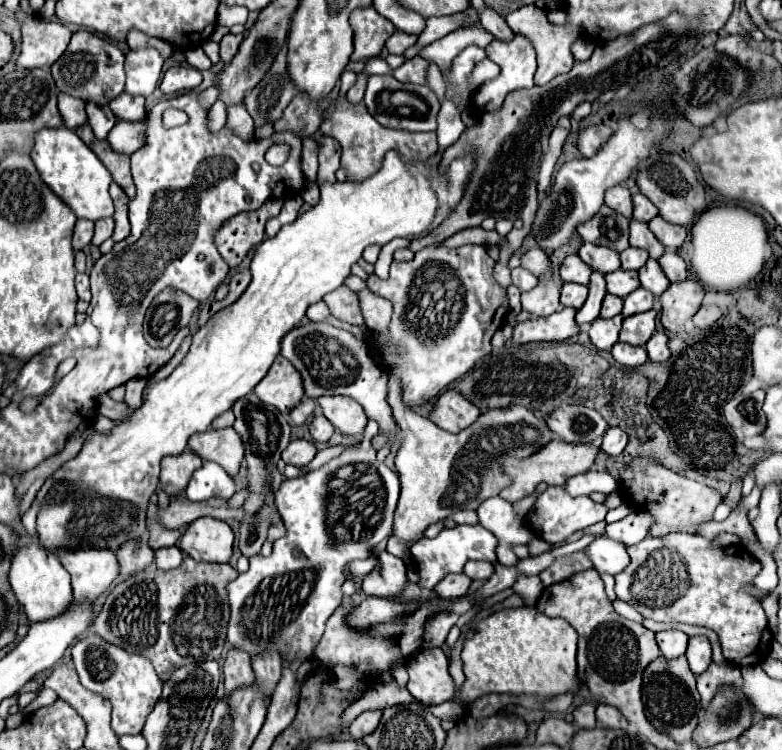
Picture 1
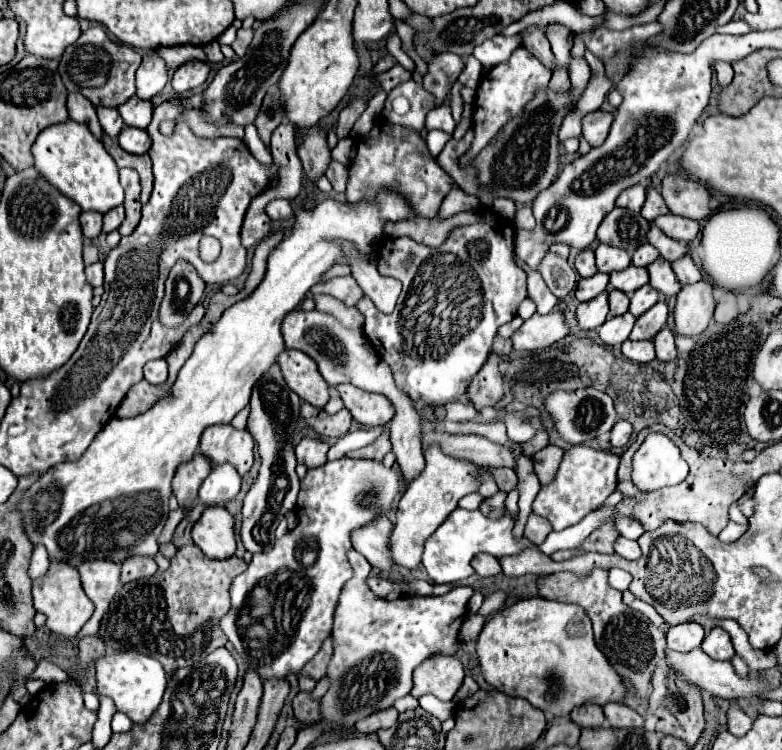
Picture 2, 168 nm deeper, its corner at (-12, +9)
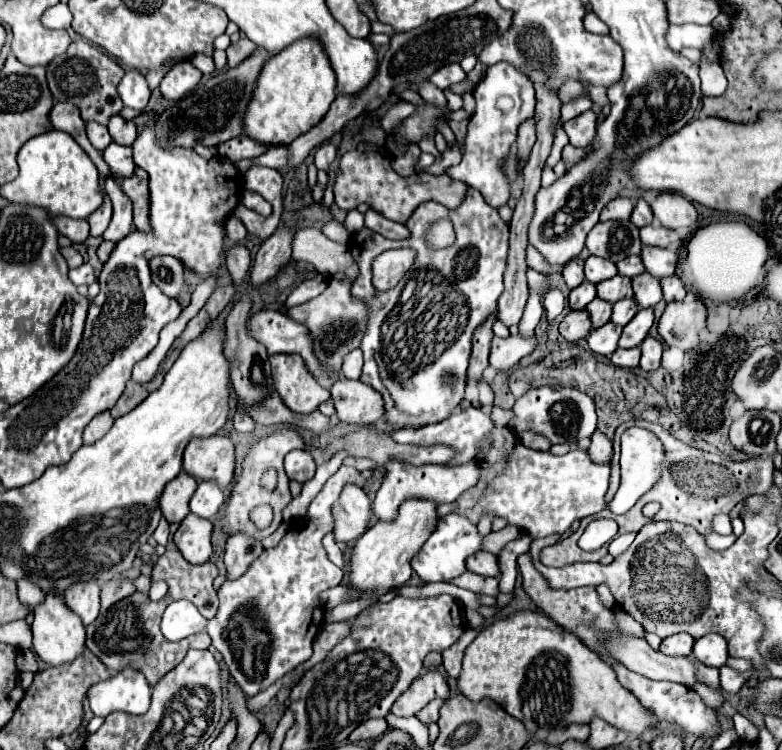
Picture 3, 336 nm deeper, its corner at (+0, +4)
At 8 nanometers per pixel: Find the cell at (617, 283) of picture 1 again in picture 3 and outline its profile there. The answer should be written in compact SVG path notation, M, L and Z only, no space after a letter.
M616 275L612 279L606 279L606 281L598 283L596 289L598 289L598 297L600 299L610 301L610 303L616 303L620 299L632 297L632 279L630 277Z

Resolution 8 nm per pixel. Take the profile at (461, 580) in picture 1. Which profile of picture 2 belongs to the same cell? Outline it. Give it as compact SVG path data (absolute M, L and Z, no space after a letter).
M478 554L472 560L472 568L476 570L478 576L496 576L502 572L500 560L496 556L488 556L488 554Z

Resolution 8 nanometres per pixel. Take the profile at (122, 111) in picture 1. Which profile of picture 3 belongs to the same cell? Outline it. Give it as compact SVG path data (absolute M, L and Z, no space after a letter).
M122 115L110 117L108 129L110 129L112 141L116 141L116 143L120 143L120 145L132 145L134 139L136 139L136 135L138 135L138 129L136 129L134 121L124 119Z

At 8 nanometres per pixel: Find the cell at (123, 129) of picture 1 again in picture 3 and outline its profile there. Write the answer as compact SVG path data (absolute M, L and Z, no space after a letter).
M110 143L104 149L104 161L108 163L112 177L120 175L120 177L130 177L134 171L134 161L132 161L132 147L126 145L118 145L118 143Z

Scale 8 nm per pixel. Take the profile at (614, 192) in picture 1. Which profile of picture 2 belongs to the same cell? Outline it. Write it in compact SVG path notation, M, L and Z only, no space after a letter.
M636 184L636 186L630 186L628 190L624 190L624 192L618 196L616 206L628 208L628 210L632 210L632 212L640 212L644 200L646 200L646 190L644 190L640 184Z

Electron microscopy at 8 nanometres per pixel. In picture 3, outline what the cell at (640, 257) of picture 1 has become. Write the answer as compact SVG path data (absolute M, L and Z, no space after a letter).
M638 255L626 257L626 259L618 261L616 265L618 265L618 273L624 275L624 277L630 277L630 279L640 275L640 273L644 273L644 263L642 263L642 259Z

